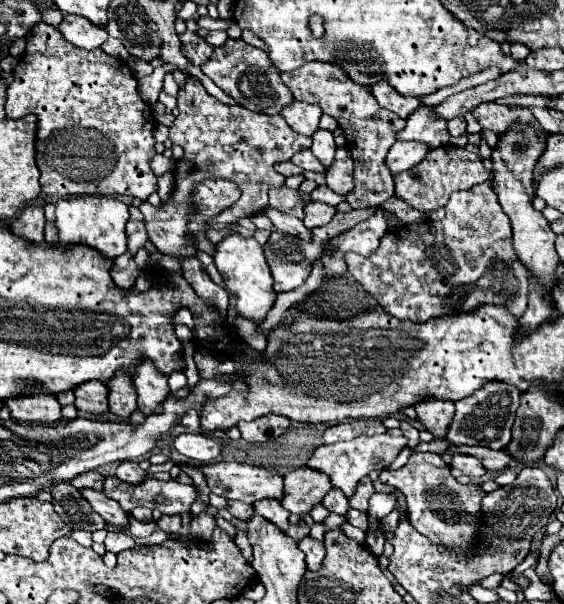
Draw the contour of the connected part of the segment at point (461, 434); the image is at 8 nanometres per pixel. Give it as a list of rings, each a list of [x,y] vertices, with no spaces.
[[[488,382],[478,392],[468,398],[456,402],[456,416],[452,426],[448,428],[448,440],[452,444],[468,444],[470,446],[486,446],[492,450],[504,450],[510,442],[510,428],[518,410],[518,390],[504,382]]]

